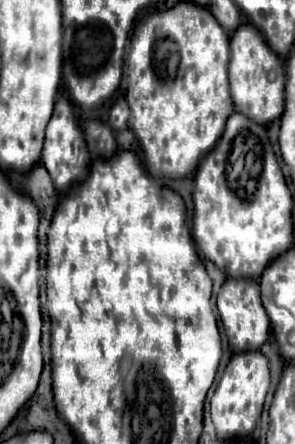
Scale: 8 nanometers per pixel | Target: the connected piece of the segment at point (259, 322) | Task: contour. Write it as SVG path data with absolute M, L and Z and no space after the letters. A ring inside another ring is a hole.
M242 277L242 279L226 279L218 299L216 307L224 325L224 331L228 335L228 343L234 351L246 351L246 349L260 349L260 345L266 341L270 333L270 319L266 315L266 309L260 299L260 285L256 279Z

